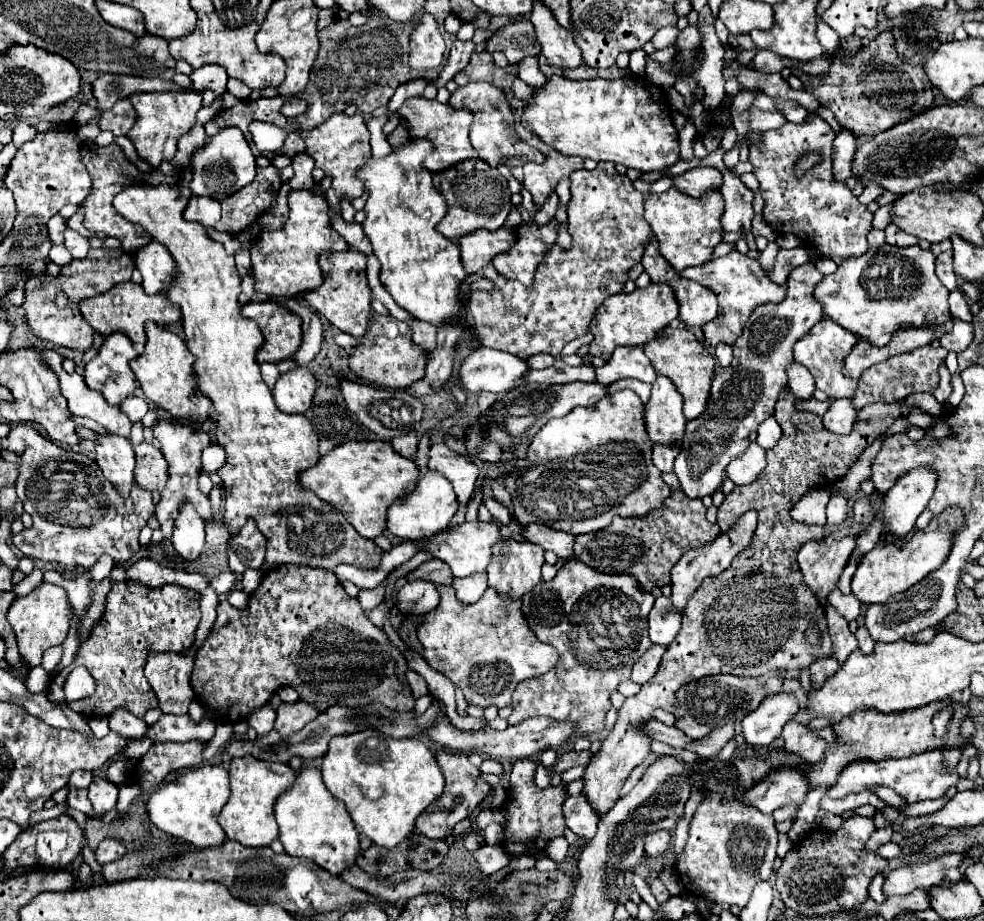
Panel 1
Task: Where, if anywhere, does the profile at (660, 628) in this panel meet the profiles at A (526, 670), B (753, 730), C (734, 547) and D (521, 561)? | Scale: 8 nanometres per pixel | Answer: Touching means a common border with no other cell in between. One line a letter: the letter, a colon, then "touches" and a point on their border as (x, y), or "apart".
A: apart
B: apart
C: touches (674, 604)
D: apart

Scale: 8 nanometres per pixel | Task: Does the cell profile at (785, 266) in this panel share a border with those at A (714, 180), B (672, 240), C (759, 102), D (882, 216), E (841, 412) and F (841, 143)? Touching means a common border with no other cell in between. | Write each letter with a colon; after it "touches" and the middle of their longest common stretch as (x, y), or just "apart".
A: apart
B: apart
C: apart
D: apart
E: apart
F: apart

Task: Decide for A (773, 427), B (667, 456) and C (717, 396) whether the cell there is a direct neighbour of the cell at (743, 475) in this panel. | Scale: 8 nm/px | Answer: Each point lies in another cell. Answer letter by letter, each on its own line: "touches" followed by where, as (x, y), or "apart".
A: touches (760, 445)
B: apart
C: touches (733, 458)

